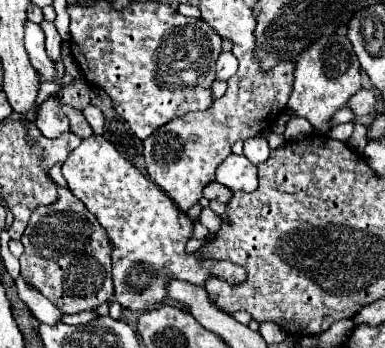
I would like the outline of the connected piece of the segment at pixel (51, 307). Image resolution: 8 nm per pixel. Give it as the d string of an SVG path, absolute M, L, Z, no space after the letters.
M22 278L16 280L16 288L18 288L18 296L20 300L30 308L30 312L42 322L42 324L56 324L62 320L62 312L58 310L56 304L52 304L40 290L36 290L34 286L30 286L28 282L24 282Z

